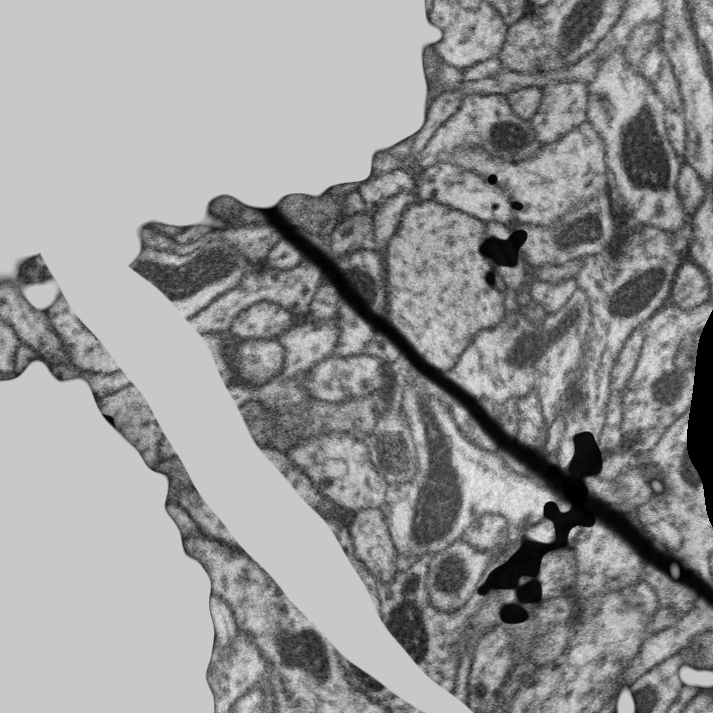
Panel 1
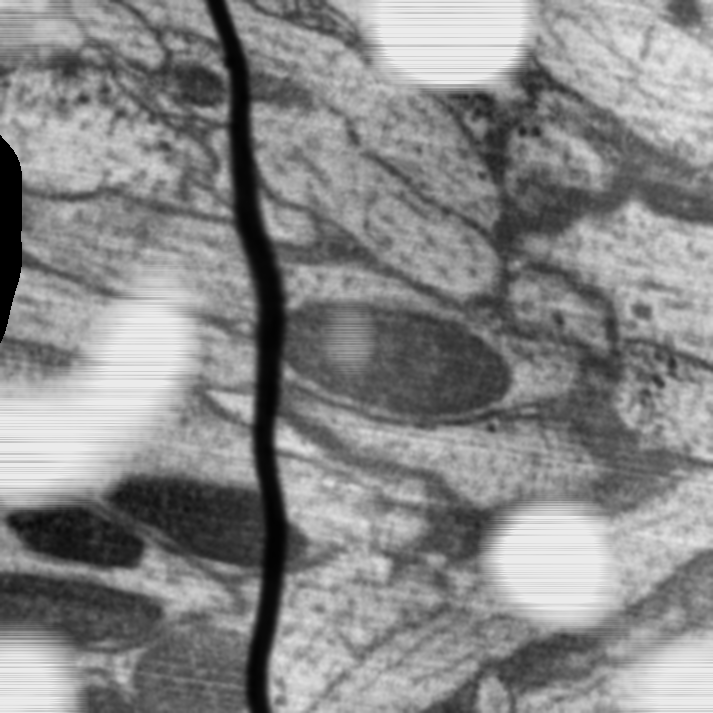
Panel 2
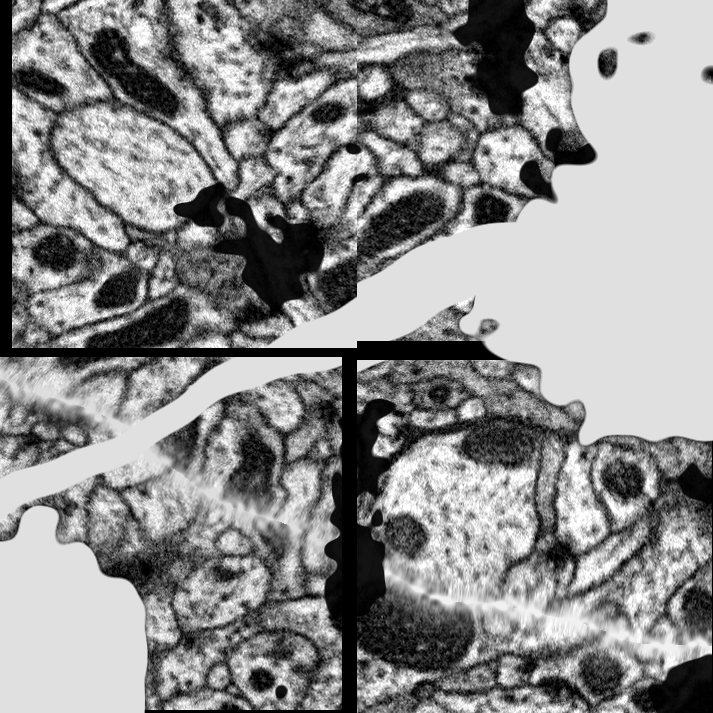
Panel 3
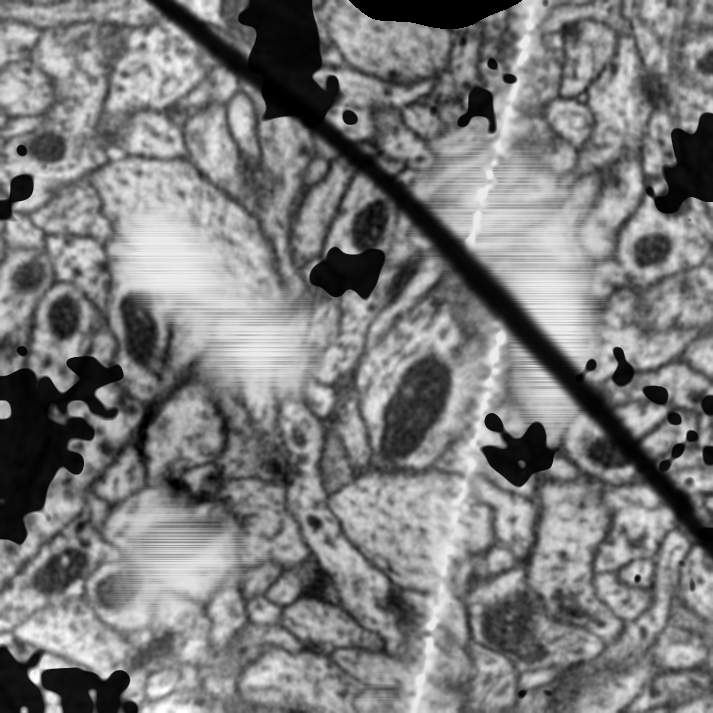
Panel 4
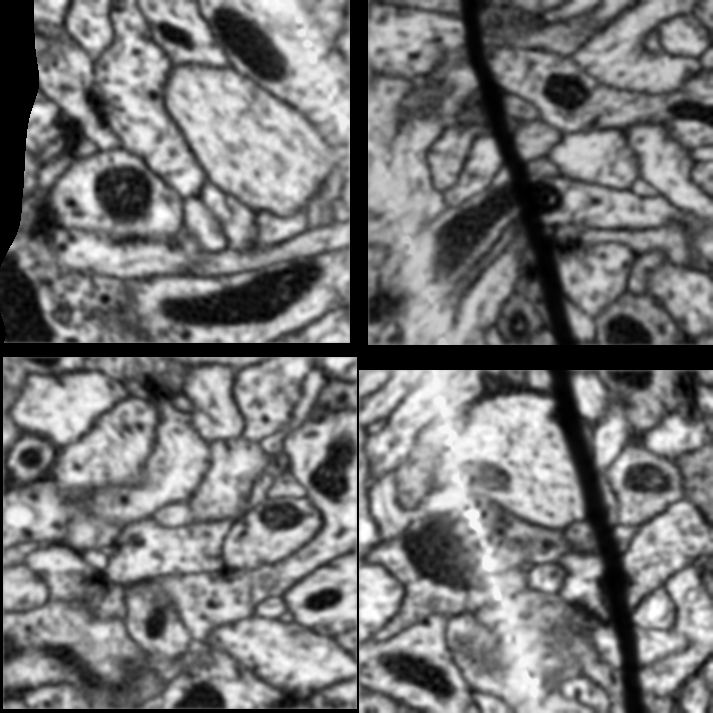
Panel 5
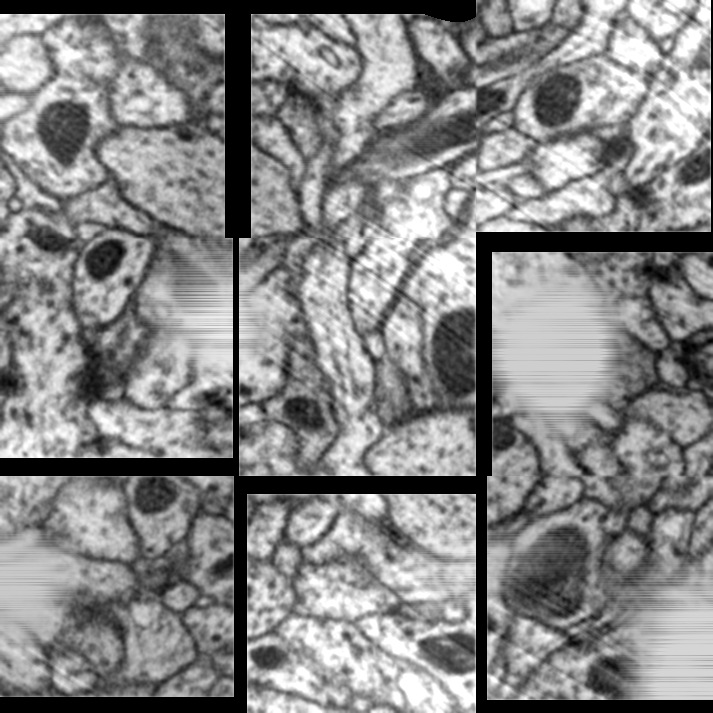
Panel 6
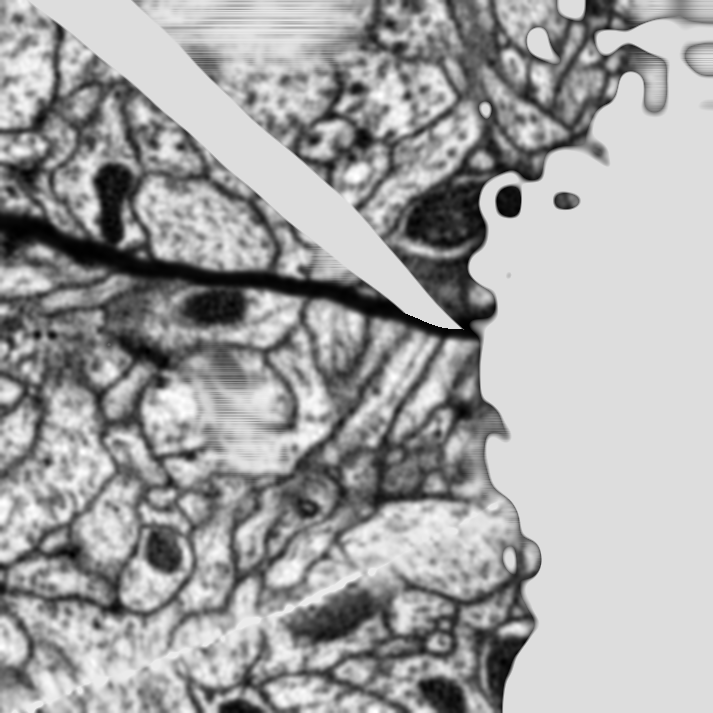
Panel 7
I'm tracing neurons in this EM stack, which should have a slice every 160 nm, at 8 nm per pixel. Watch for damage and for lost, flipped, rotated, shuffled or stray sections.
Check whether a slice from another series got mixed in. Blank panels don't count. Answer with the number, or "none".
2

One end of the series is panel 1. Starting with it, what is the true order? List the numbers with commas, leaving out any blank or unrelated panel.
1, 4, 6, 7, 5, 3

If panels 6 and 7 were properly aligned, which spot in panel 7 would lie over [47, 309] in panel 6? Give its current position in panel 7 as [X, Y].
[68, 330]

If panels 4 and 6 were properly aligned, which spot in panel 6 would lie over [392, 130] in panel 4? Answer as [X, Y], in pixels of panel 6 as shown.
[458, 77]

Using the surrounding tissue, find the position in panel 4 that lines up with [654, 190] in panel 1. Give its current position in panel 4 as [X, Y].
[575, 710]

